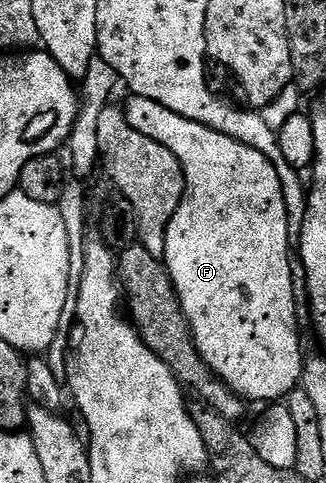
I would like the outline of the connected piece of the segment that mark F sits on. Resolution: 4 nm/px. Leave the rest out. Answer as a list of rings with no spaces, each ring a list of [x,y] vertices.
[[[134,95],[128,96],[125,112],[129,127],[133,131],[147,133],[149,139],[161,143],[161,147],[169,147],[173,155],[183,168],[183,178],[187,184],[183,188],[183,198],[169,223],[169,231],[165,235],[165,255],[162,260],[167,266],[167,273],[171,276],[171,282],[175,284],[175,290],[179,296],[181,307],[187,316],[187,322],[191,325],[191,334],[195,337],[195,346],[205,359],[205,363],[225,382],[237,396],[244,402],[263,401],[262,403],[279,403],[292,393],[303,380],[303,363],[305,353],[299,350],[299,328],[301,322],[295,314],[295,273],[291,270],[291,257],[293,261],[293,242],[289,239],[289,223],[287,222],[287,204],[281,187],[281,179],[277,179],[277,171],[273,171],[273,163],[261,155],[261,151],[253,151],[245,143],[237,139],[229,139],[229,135],[221,135],[201,123],[193,123],[193,119],[185,119],[185,115],[177,115],[177,111],[169,111],[169,107],[161,107],[153,99],[145,99]]]

